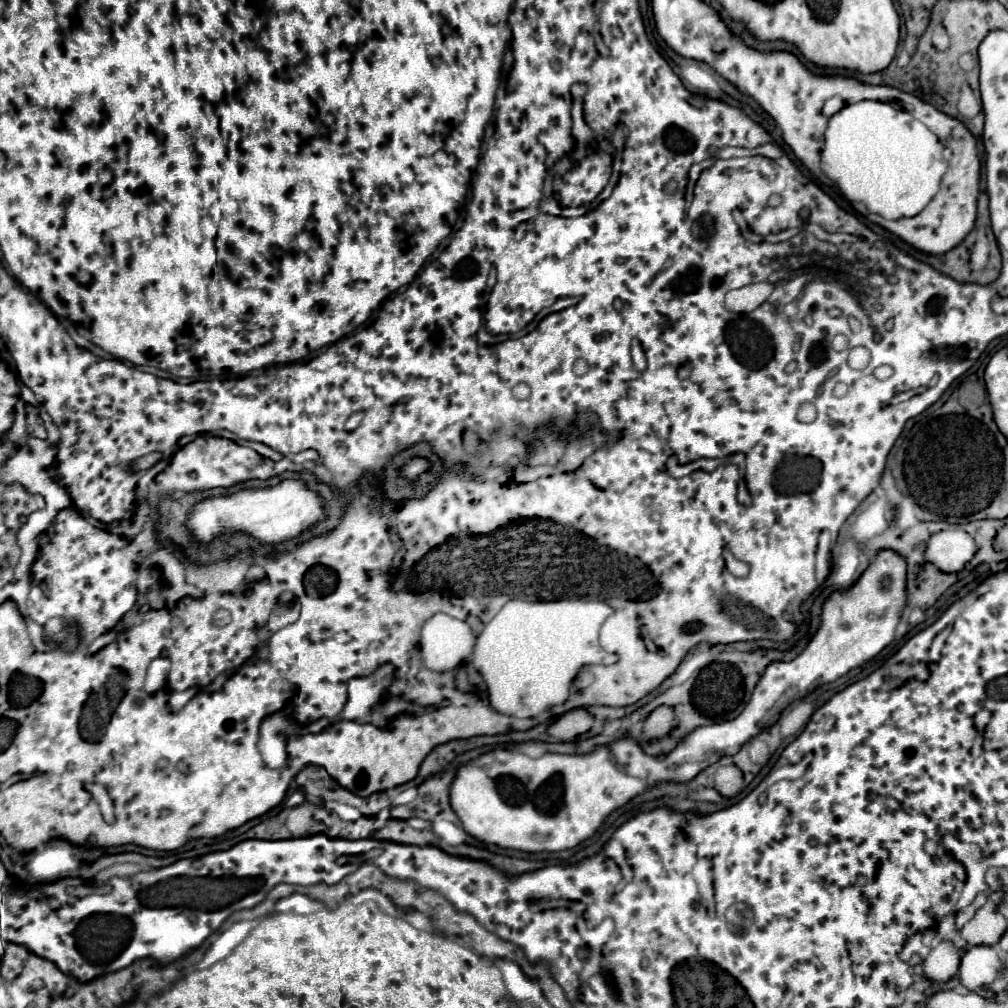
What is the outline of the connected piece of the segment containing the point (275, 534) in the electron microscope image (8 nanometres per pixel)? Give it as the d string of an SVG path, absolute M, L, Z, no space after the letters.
M284 480L274 488L242 490L230 496L208 498L196 504L188 516L188 528L200 542L210 542L222 532L242 530L266 544L278 544L288 538L300 536L302 530L310 528L324 516L322 500L318 494L308 490L300 480Z

